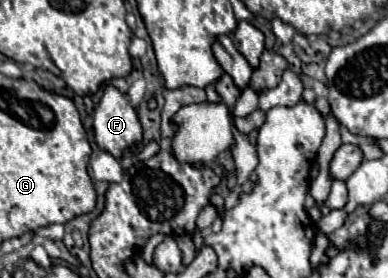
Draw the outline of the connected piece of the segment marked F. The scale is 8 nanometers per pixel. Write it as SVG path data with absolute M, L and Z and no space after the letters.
M113 85L105 87L103 97L95 107L93 131L97 145L117 159L127 147L141 143L143 139L137 111L131 107L129 99Z

